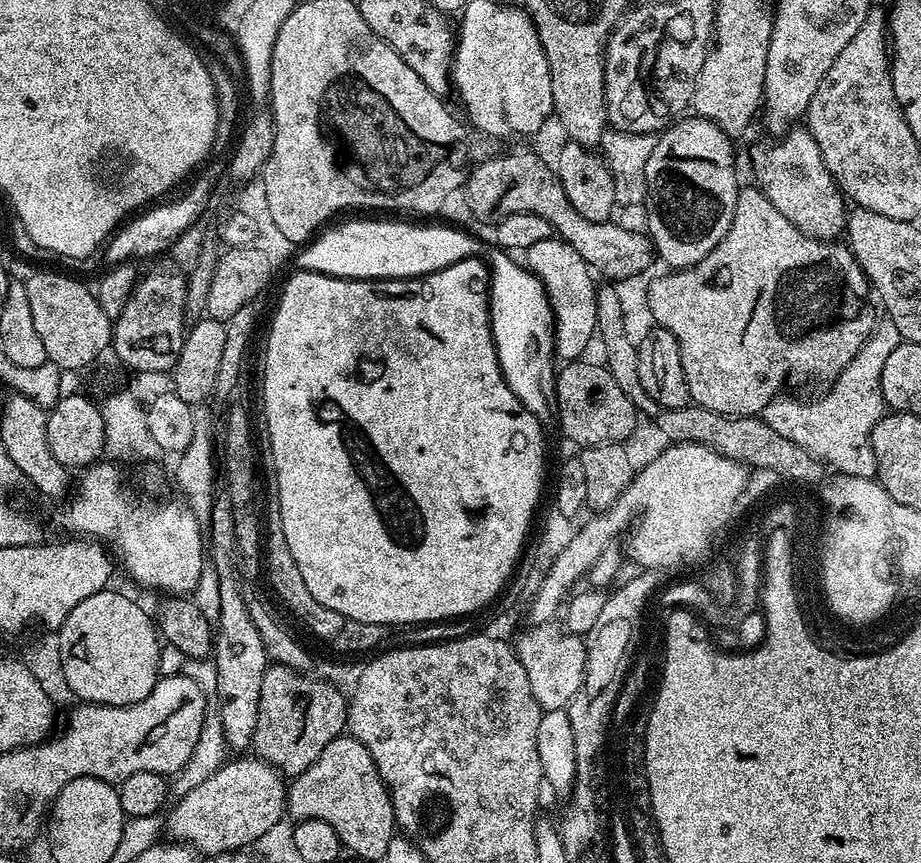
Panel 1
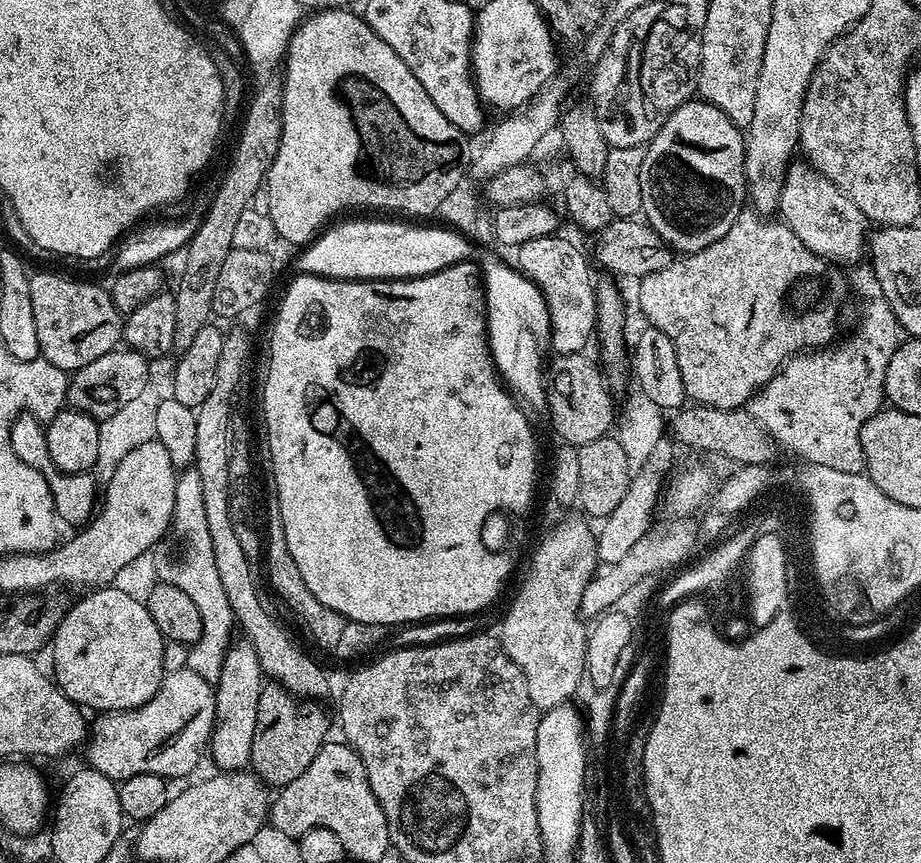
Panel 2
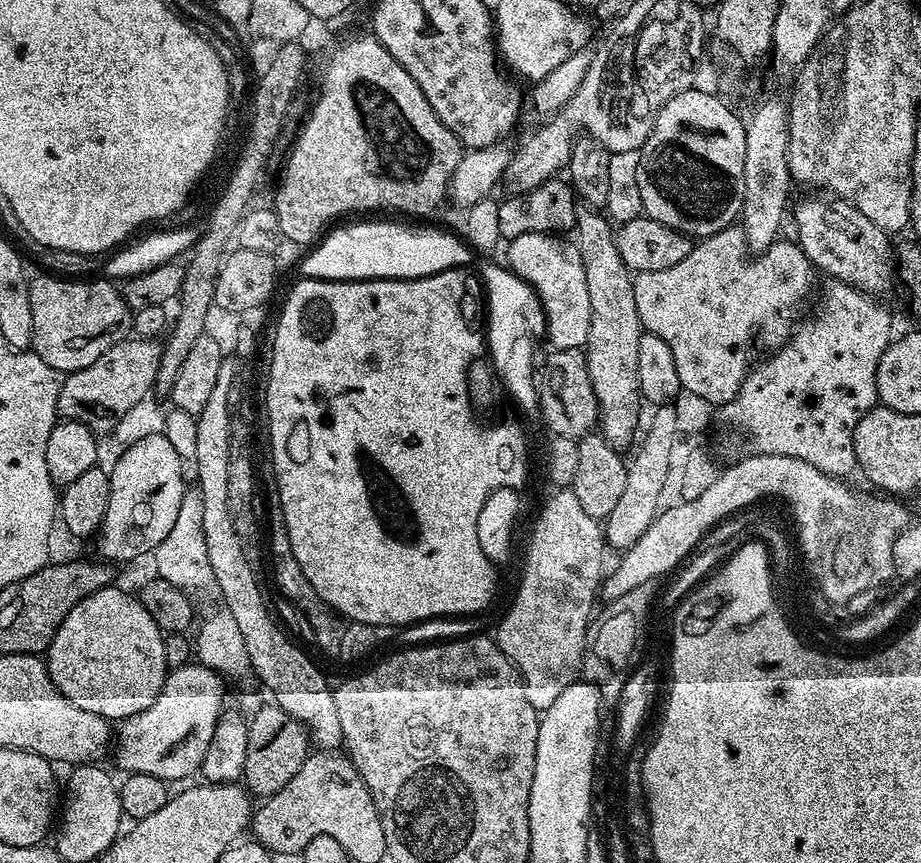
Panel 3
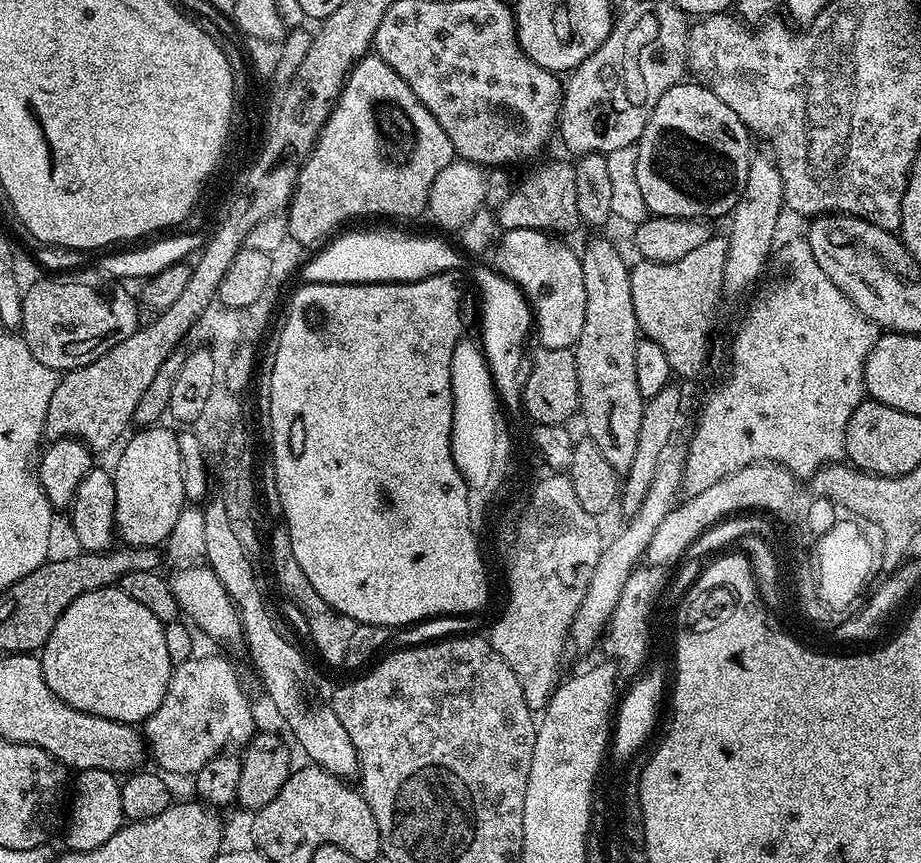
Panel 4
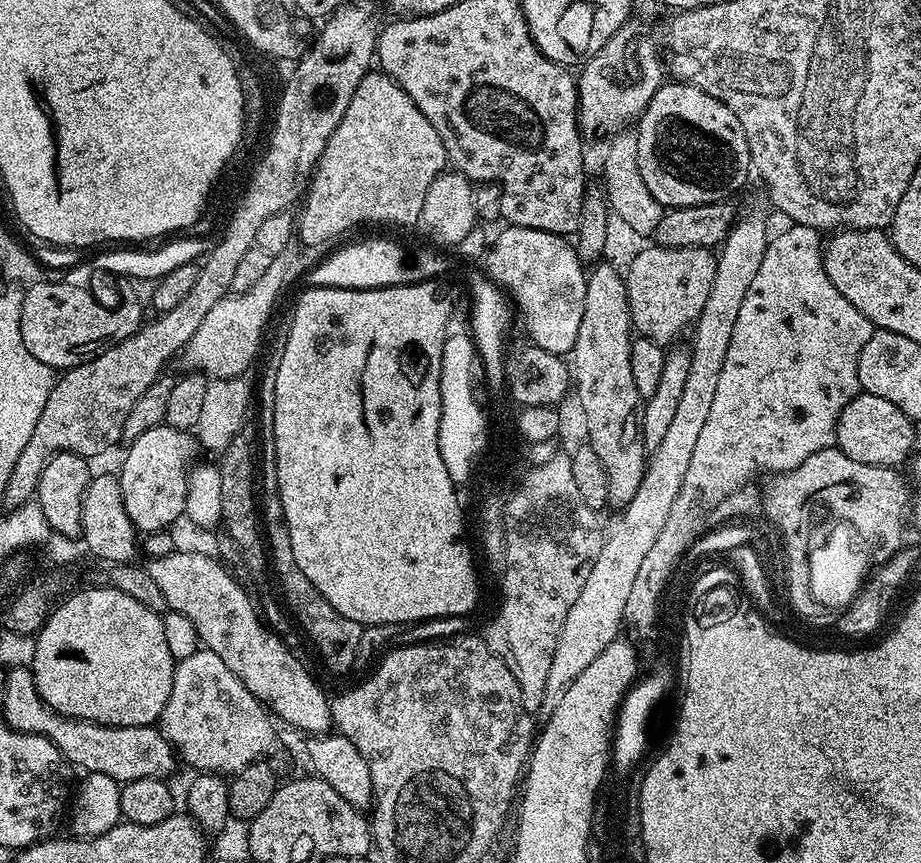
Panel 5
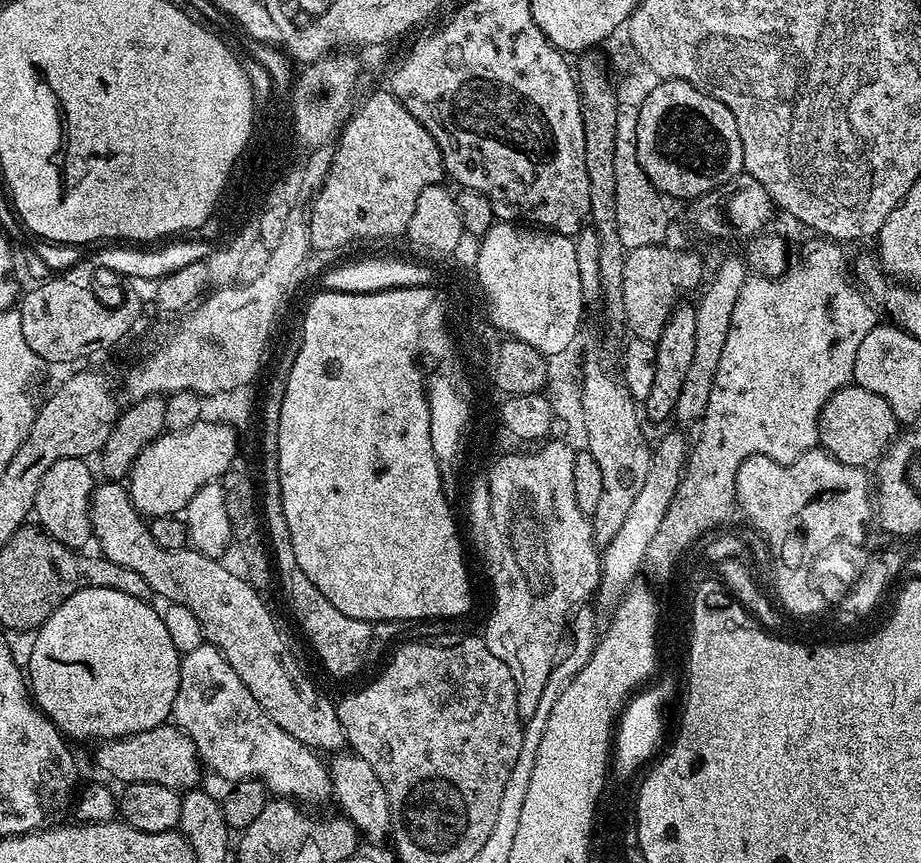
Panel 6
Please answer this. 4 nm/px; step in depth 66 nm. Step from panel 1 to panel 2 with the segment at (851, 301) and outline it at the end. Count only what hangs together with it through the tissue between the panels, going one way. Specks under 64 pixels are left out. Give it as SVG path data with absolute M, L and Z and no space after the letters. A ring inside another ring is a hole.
M748 206L738 214L734 226L730 226L730 230L726 234L722 234L722 238L718 238L718 242L710 242L710 246L706 246L702 250L673 259L672 264L666 266L666 270L658 270L654 274L640 277L642 314L645 315L651 327L662 330L662 334L666 334L666 338L670 338L670 342L674 342L674 350L678 354L678 370L682 370L684 394L689 401L695 402L697 405L728 411L743 409L748 401L766 386L766 382L770 382L770 378L774 378L774 374L780 371L782 365L791 356L797 355L805 349L823 349L837 339L836 323L839 322L840 311L843 310L844 303L848 300L848 280L836 268L840 269L833 266L827 258L814 254L814 250L806 247L798 238L798 234L794 234L794 230L790 230L787 224L779 219L769 218Z

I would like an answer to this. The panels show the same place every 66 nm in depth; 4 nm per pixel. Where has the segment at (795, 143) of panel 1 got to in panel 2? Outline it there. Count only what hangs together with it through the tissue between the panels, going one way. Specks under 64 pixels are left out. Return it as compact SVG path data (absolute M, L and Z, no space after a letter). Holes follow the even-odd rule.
M807 162L789 163L788 173L784 176L784 185L780 195L778 216L783 223L788 225L794 234L814 254L825 257L830 262L842 263L852 260L866 252L866 237L870 232L869 221L864 219L862 210L830 182L830 178L812 167ZM840 260L840 261L836 261Z

